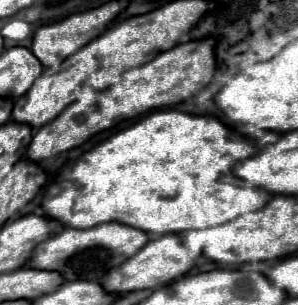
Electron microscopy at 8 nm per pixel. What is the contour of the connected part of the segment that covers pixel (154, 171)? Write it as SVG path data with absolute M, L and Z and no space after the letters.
M157 110L127 130L85 152L75 164L59 174L59 182L49 188L43 198L43 208L49 218L63 222L69 228L93 228L103 222L121 222L151 234L185 232L183 242L189 244L187 234L193 230L207 230L239 218L239 214L263 208L271 194L265 188L255 188L247 182L227 182L231 168L239 160L253 156L257 146L237 132L229 130L215 116L191 116L179 110Z

